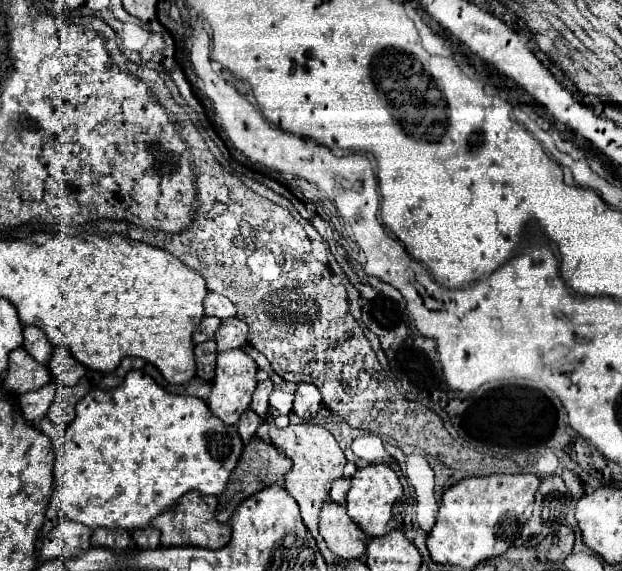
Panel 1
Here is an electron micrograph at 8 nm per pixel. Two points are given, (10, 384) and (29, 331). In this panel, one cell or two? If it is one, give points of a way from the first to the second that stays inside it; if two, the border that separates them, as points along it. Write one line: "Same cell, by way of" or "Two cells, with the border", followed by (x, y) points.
Two cells, with the border (22, 347), (25, 348), (25, 350), (29, 352), (29, 354), (33, 356), (35, 360), (37, 360), (37, 362), (40, 362), (44, 365), (48, 365)

